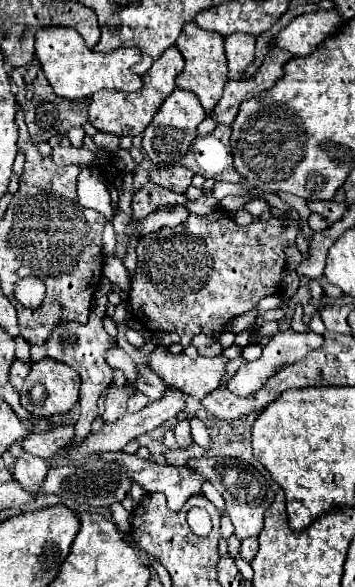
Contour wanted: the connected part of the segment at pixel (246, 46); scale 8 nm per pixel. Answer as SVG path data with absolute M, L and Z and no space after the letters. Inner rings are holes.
M230 35L226 37L226 59L228 63L228 77L242 79L246 69L254 63L254 35Z

